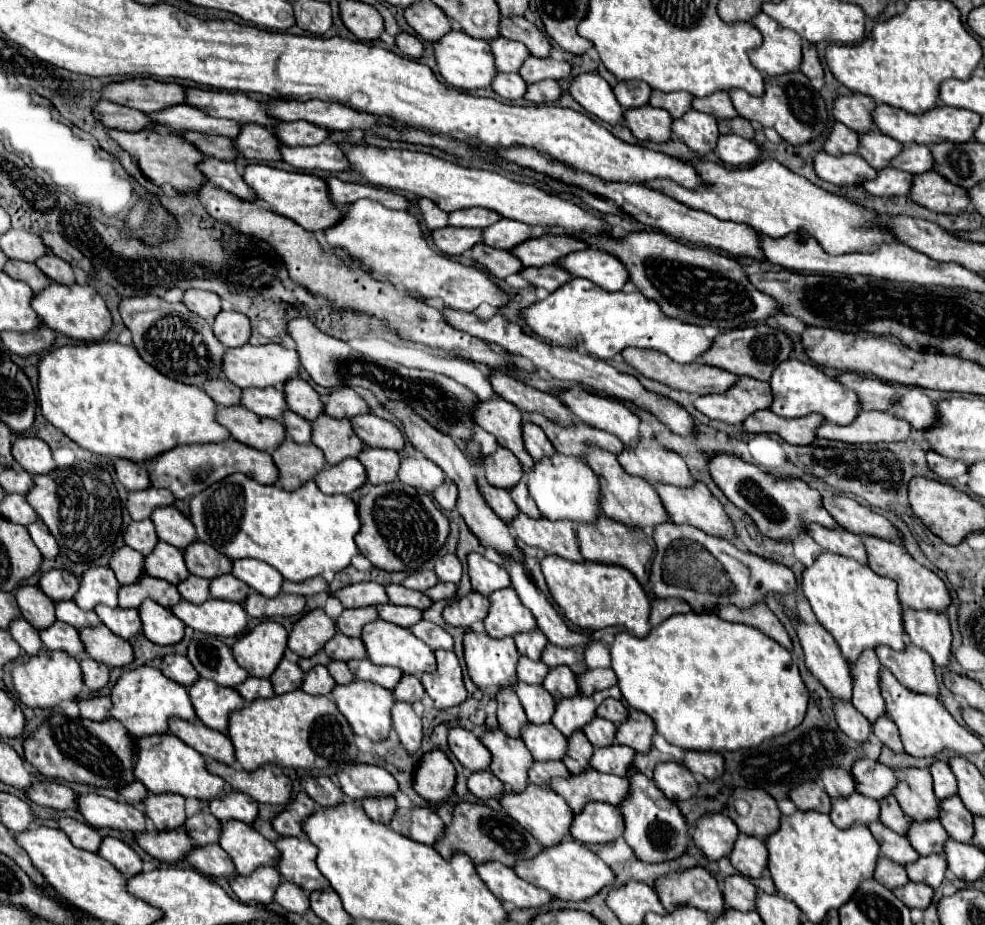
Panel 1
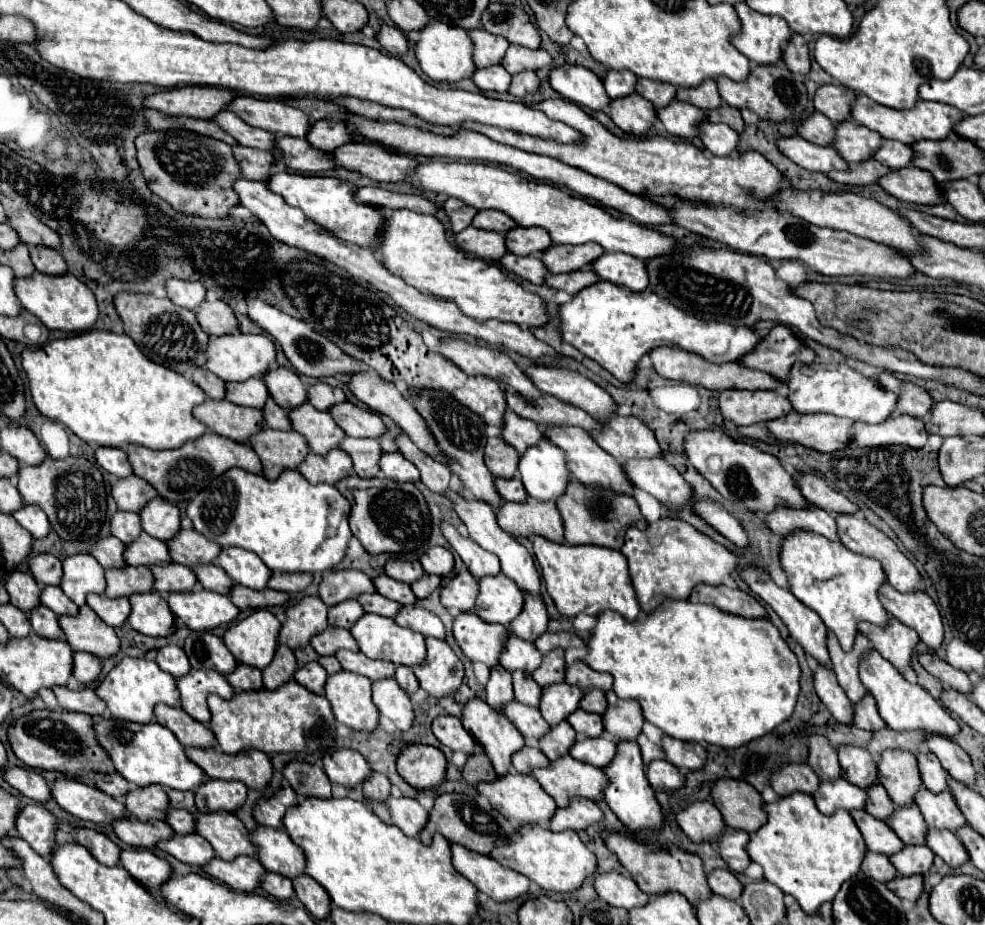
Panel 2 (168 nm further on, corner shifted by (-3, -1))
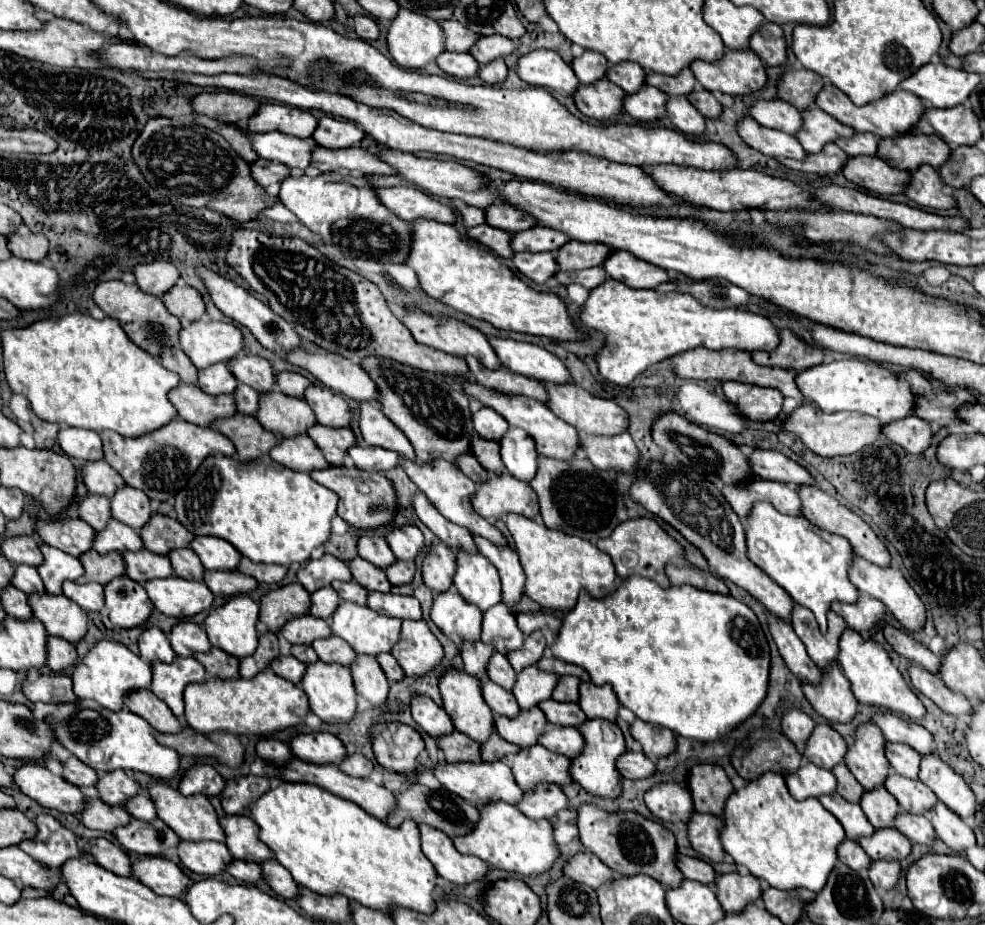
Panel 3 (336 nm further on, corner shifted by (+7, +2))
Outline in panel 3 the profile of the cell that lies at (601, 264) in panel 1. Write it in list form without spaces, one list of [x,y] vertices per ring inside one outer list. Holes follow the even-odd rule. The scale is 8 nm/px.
[[[614,250],[606,258],[604,268],[610,278],[618,278],[630,288],[656,288],[672,280],[666,270],[650,266],[650,262],[642,262],[634,254],[626,254],[626,250]]]

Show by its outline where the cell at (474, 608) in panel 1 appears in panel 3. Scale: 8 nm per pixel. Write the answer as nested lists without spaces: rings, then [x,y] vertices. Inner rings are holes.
[[[434,540],[430,552],[422,562],[422,578],[434,592],[448,590],[454,578],[454,550],[450,550],[440,540]]]

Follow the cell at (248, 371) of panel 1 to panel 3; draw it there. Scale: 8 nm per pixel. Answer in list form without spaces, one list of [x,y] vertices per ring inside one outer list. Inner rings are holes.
[[[184,322],[180,346],[196,368],[206,368],[214,362],[228,362],[242,352],[242,332],[228,322]]]

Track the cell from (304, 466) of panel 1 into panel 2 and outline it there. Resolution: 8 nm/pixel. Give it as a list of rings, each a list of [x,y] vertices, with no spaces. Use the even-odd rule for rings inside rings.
[[[264,427],[258,435],[254,435],[250,439],[250,445],[264,465],[262,475],[270,481],[288,469],[298,469],[298,465],[310,453],[310,447],[300,433],[276,431],[270,427]]]

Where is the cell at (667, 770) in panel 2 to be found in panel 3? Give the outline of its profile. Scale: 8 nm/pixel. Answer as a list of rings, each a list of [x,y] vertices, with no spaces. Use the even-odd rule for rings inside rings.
[[[626,750],[618,760],[616,760],[616,768],[620,772],[622,778],[628,780],[640,780],[640,778],[648,778],[654,774],[656,764],[652,760],[648,760],[642,752],[632,752]]]

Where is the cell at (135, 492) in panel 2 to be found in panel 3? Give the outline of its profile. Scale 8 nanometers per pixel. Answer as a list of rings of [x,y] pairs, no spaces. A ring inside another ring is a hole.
[[[98,460],[98,462],[86,462],[82,464],[80,468],[82,472],[82,480],[86,484],[86,488],[94,494],[114,494],[114,490],[126,486],[120,478],[118,472],[112,470],[110,464],[106,464],[104,460]]]

